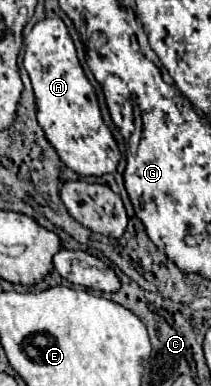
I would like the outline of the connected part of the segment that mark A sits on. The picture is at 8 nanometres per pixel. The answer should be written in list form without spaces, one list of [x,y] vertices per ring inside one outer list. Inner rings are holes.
[[[60,18],[40,20],[24,38],[24,48],[24,68],[30,74],[36,94],[38,124],[56,148],[60,160],[82,176],[102,176],[114,172],[120,160],[120,150],[110,128],[102,120],[96,90],[78,62],[66,24]]]

